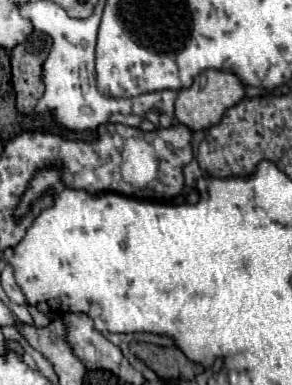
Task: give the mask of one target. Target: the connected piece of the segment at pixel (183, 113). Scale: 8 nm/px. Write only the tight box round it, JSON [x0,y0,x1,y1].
[176,70,246,130]

